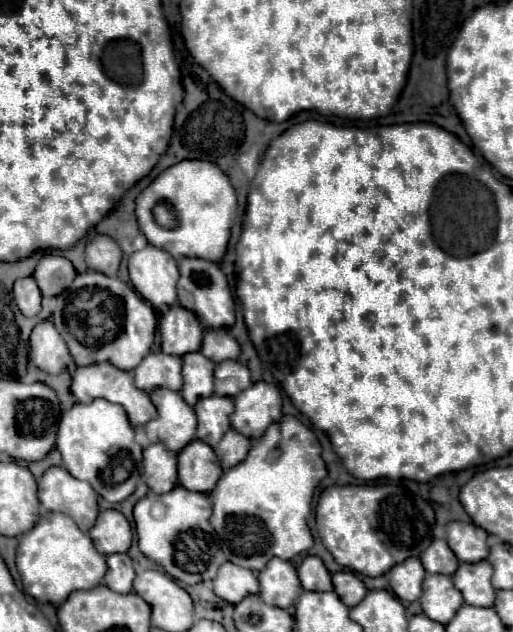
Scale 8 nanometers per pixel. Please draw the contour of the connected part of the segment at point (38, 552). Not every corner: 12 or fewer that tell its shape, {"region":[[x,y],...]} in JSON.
{"region":[[69,515],[21,537],[27,595],[57,607],[97,587],[107,563]]}

